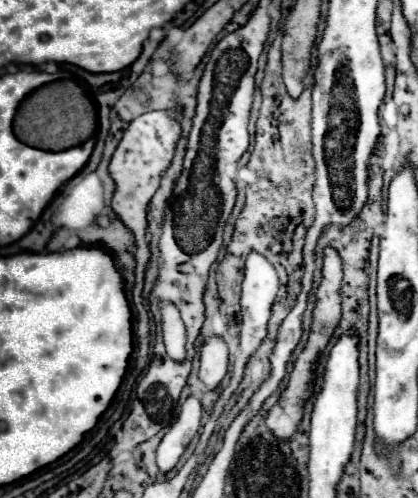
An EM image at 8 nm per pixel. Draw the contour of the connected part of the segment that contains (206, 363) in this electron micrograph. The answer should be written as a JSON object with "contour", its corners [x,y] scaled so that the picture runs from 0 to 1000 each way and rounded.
{"contour":[[[500,677],[481,697],[481,737],[476,761],[486,765],[495,785],[514,785],[533,757],[543,753],[548,725],[543,725],[543,693],[529,677]]]}

